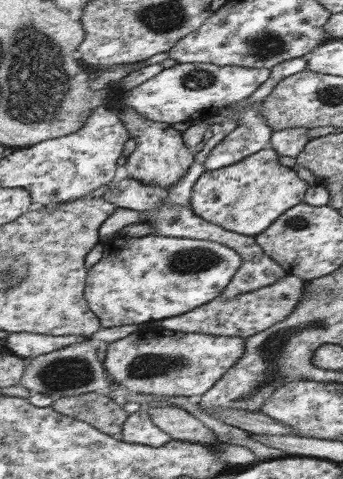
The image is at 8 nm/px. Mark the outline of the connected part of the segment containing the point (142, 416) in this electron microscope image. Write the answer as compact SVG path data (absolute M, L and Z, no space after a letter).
M145 407L129 416L119 438L124 439L126 442L146 444L150 447L162 447L162 445L166 445L170 440L174 439L153 422Z

